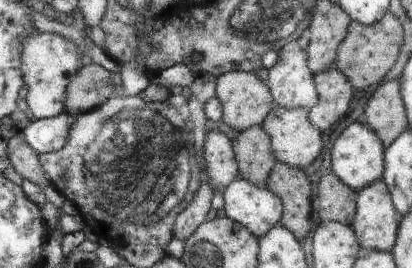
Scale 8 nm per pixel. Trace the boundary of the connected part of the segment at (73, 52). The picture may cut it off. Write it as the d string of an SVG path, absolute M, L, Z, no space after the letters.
M32 32L30 36L24 36L22 40L22 82L27 88L26 102L28 110L37 119L54 118L64 111L64 98L66 98L66 88L70 84L70 79L80 68L81 56L84 50L78 48L72 40L52 32Z

